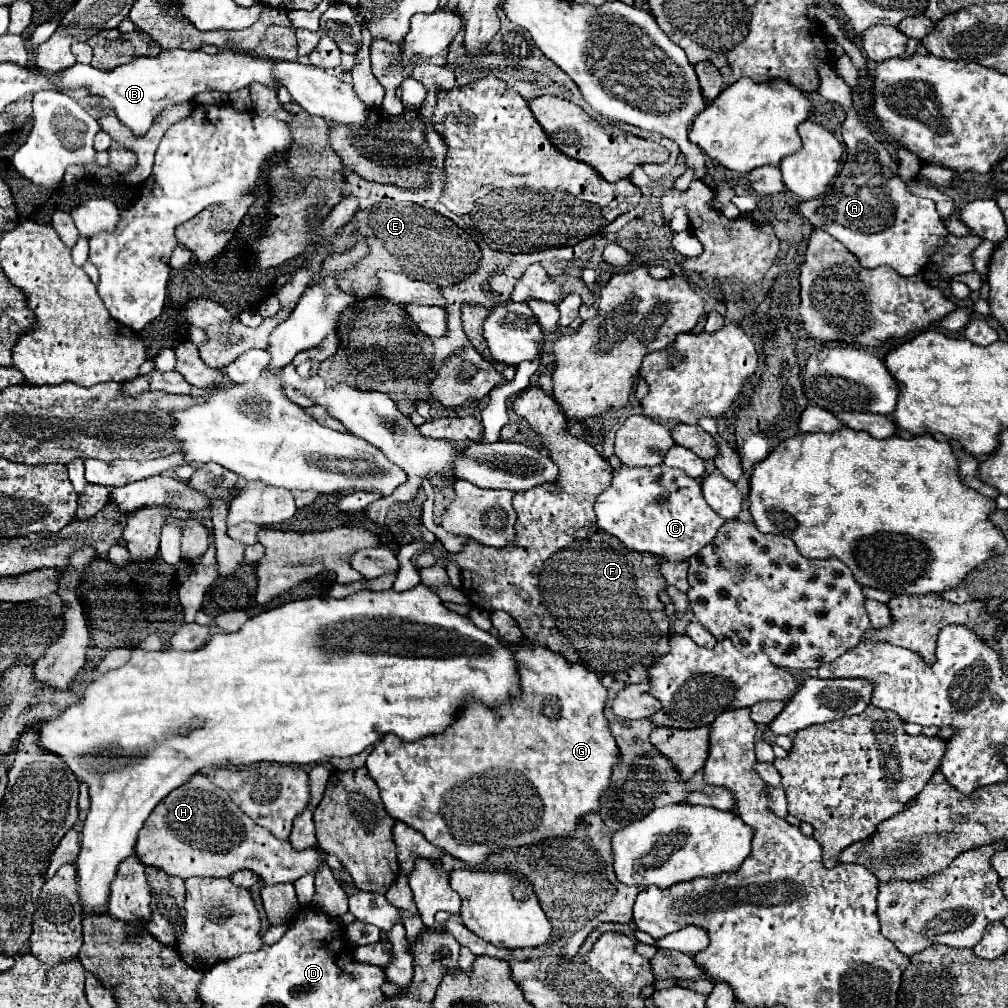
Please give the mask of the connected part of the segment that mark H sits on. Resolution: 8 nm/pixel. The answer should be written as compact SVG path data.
M192 775L154 807L140 829L136 855L142 863L182 879L230 877L240 869L248 869L266 885L294 883L308 873L314 875L322 865L316 847L296 851L288 839L274 837L268 829L256 825L242 813L228 793L212 785L206 775Z

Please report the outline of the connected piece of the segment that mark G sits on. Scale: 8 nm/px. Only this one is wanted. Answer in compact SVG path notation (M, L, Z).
M524 641L524 643L516 645L514 651L518 657L522 687L526 691L522 695L520 703L508 703L508 707L496 707L496 711L488 711L482 703L468 703L468 707L464 707L464 715L460 715L460 719L456 719L456 723L452 725L452 731L448 731L448 735L436 735L436 737L428 737L428 739L418 739L412 743L404 743L402 739L396 739L394 735L384 735L384 739L374 747L374 751L366 759L366 767L380 787L380 795L382 795L382 803L386 807L386 813L396 821L408 823L410 827L420 831L432 845L446 849L450 855L466 861L468 865L480 865L480 863L488 861L488 857L492 853L498 853L502 849L532 847L532 845L538 845L546 839L564 837L570 831L574 831L578 827L578 823L584 819L584 815L600 813L600 799L612 783L614 765L620 763L620 749L616 747L614 735L610 735L612 733L610 723L604 717L608 689L602 685L600 677L596 677L596 673L588 671L582 665L568 665L562 655L552 653L542 643Z

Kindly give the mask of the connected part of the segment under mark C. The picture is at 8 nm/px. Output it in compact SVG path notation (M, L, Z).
M620 467L614 471L612 485L600 493L594 505L598 525L618 537L632 551L648 551L670 561L682 561L708 545L724 519L706 503L700 483L680 469L656 467Z

